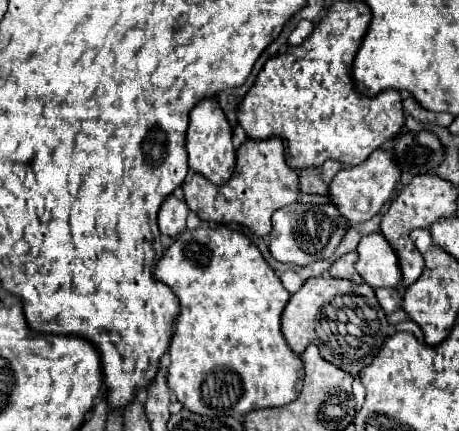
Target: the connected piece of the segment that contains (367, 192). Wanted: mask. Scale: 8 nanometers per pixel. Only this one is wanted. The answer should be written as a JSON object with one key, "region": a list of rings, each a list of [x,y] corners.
{"region":[[[377,149],[373,151],[373,155],[369,155],[365,163],[355,167],[343,167],[335,175],[329,187],[329,195],[337,205],[337,209],[341,211],[341,215],[349,221],[349,225],[357,225],[381,211],[381,207],[389,201],[399,181],[401,181],[401,167],[393,163],[393,155],[389,155],[389,149]]]}

